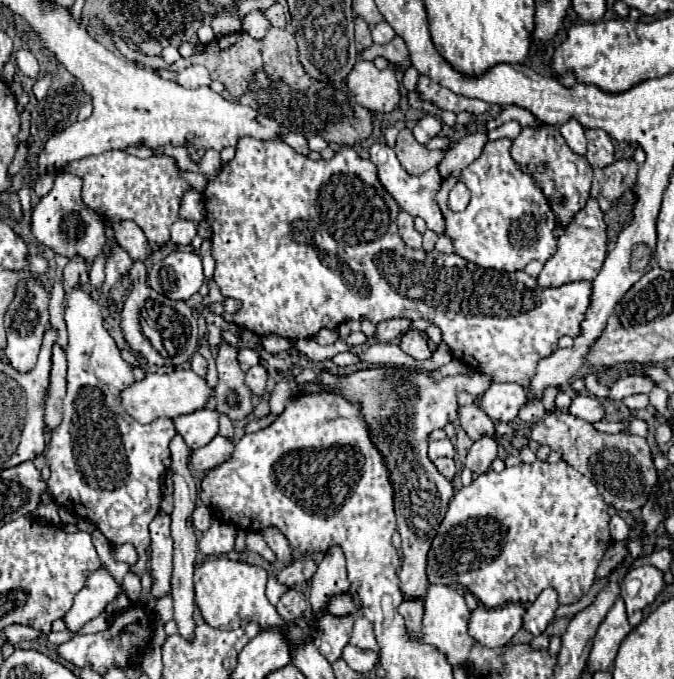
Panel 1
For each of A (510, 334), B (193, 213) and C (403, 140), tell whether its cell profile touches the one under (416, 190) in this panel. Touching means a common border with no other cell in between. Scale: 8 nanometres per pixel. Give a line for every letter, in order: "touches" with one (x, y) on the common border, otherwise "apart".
A: touches (382, 184)
B: apart
C: touches (405, 169)

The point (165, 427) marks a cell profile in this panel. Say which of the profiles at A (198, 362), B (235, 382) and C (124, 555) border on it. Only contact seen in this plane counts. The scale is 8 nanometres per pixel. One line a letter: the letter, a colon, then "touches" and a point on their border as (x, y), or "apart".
A: apart
B: apart
C: touches (134, 549)

